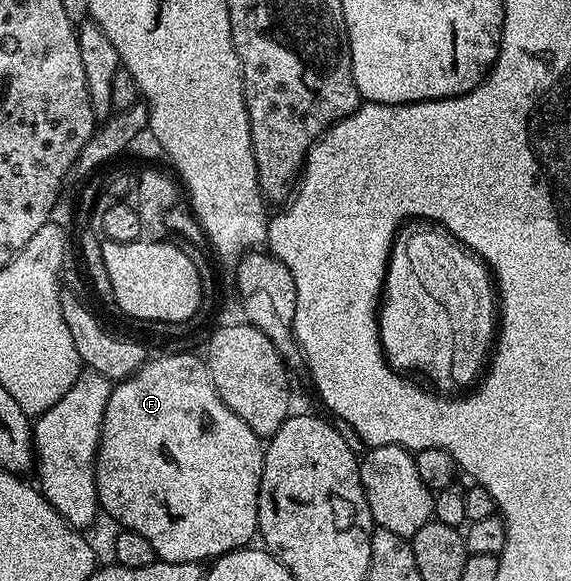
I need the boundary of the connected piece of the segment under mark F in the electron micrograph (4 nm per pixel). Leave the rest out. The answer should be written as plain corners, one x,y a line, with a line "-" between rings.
159,355
148,358
147,362
137,371
131,372
126,379
116,382
111,388
111,396
109,397
109,405
105,409
105,417
103,418
103,428
99,434
99,451
95,455
95,484
97,485
97,493
99,494
99,506
104,512
108,511
113,518
120,524
120,528
132,531
133,533
141,533
141,537
149,537
149,545
153,545
156,560
164,563
197,563
202,564
203,559
206,561
214,561
220,555
228,555
231,551
240,550
252,542
256,538
259,530
259,486
261,485
261,473
263,472
263,453
265,447
261,442
260,436
253,433
253,429
249,429
249,425
245,425
245,421
241,421
241,417
237,417
237,413
233,413
233,409
229,409
221,401
221,397
217,393
217,389
211,380
211,374
207,368
206,362
202,358
199,359
195,355

